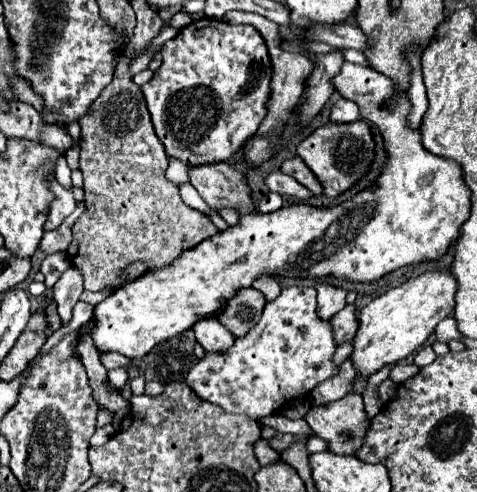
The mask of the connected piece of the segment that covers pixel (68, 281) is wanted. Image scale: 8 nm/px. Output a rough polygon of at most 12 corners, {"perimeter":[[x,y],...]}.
{"perimeter":[[78,268],[54,284],[54,300],[62,326],[72,320],[74,304],[84,292]]}

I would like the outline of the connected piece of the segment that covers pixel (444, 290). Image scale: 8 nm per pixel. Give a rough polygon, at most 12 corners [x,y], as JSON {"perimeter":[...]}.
{"perimeter":[[436,270],[360,310],[356,376],[416,352],[454,310]]}

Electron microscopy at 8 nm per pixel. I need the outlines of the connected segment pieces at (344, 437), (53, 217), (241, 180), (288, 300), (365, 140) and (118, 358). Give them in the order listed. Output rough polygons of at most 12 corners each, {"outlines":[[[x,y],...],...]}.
{"outlines":[[[356,392],[304,420],[334,454],[356,452],[368,428]],[[54,176],[50,188],[56,194],[44,230],[56,230],[76,208],[70,190]],[[226,162],[188,168],[212,210],[254,212],[248,180]],[[290,286],[186,384],[254,420],[334,376],[316,290]],[[364,120],[326,124],[298,156],[328,198],[350,190],[374,162]],[[100,352],[104,368],[128,368],[130,358],[118,352]]]}

